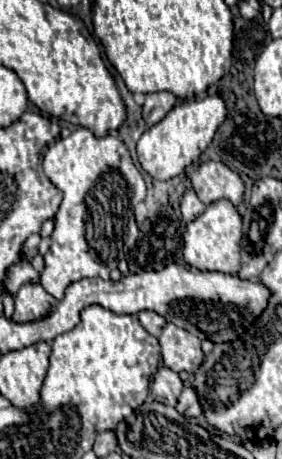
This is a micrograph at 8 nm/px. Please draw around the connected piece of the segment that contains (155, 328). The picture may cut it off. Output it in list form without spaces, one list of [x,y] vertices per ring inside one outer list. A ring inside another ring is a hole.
[[[140,311],[138,317],[140,317],[140,323],[144,325],[144,329],[146,329],[150,335],[158,337],[158,335],[162,333],[162,327],[164,327],[164,323],[166,323],[166,319],[164,319],[162,315],[158,315],[158,313],[154,313],[154,311]]]

